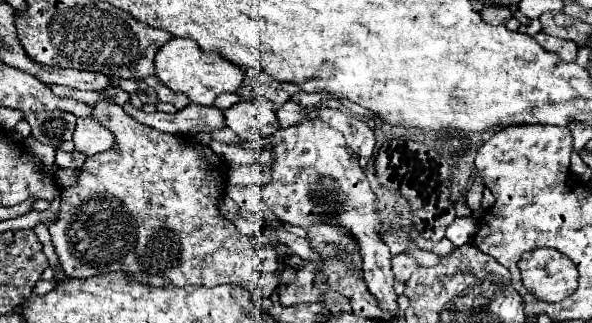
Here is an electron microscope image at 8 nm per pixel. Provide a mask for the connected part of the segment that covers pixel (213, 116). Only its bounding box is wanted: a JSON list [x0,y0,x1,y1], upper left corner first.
[124,103,224,135]

